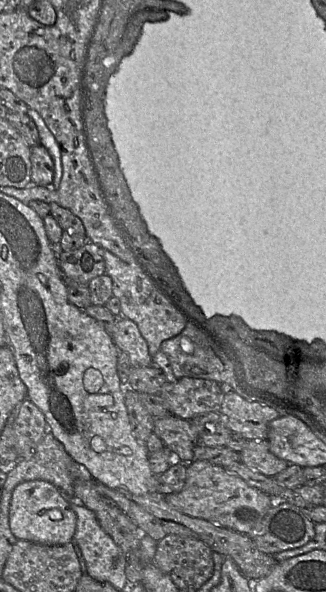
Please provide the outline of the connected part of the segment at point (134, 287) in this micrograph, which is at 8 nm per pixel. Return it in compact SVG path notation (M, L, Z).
M101 247L100 254L104 259L105 274L112 280L113 296L120 302L121 316L137 325L147 342L149 354L153 357L164 341L179 335L184 330L185 319L138 265L129 265Z

